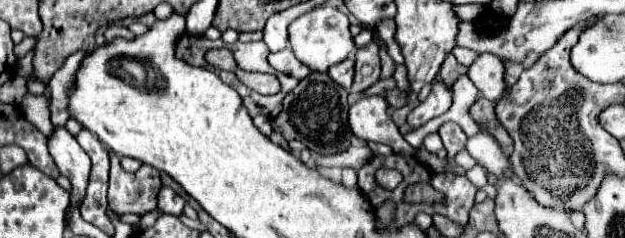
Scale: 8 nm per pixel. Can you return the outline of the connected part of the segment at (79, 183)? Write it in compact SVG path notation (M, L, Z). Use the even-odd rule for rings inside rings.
M53 127L53 133L47 139L47 147L61 175L69 177L69 181L73 183L71 199L75 199L75 203L81 203L91 171L91 161L87 153L79 147L77 139L65 127Z

